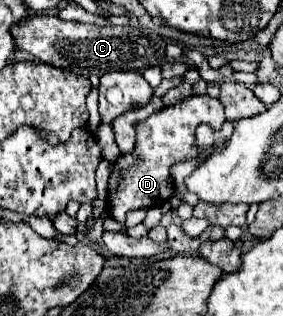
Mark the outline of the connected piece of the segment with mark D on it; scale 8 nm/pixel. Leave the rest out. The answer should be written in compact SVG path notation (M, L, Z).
M191 96L183 102L177 102L173 106L165 106L155 116L149 116L147 120L141 120L135 124L137 130L137 142L131 154L119 156L119 160L113 164L113 172L109 178L109 210L115 220L121 224L125 222L125 214L129 210L137 208L149 208L149 206L161 206L165 200L169 200L175 192L173 178L169 174L169 168L177 162L195 158L197 146L195 146L195 128L207 122L219 130L225 122L223 106L217 102L217 98L209 96Z

